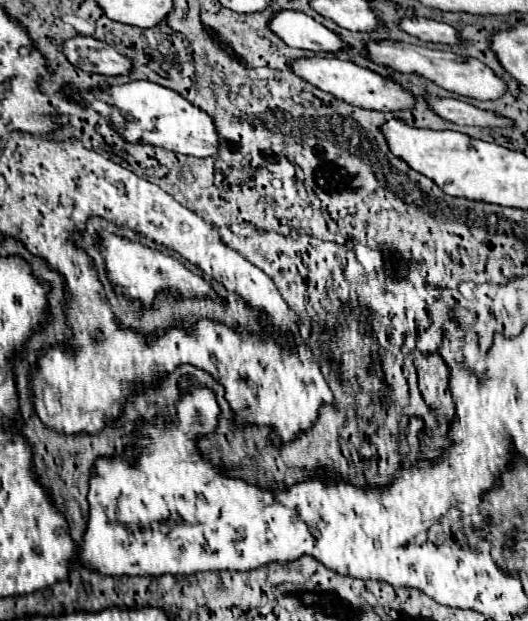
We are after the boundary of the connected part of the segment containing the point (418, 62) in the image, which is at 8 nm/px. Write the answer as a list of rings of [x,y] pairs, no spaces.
[[[382,40],[382,42],[370,42],[368,44],[368,54],[374,58],[376,64],[392,66],[400,72],[416,72],[438,86],[456,92],[460,96],[476,98],[476,100],[496,100],[506,92],[506,82],[492,72],[484,62],[476,58],[464,58],[454,52],[442,52],[442,50],[430,50],[414,44],[404,44],[404,42],[394,42],[394,40]]]

